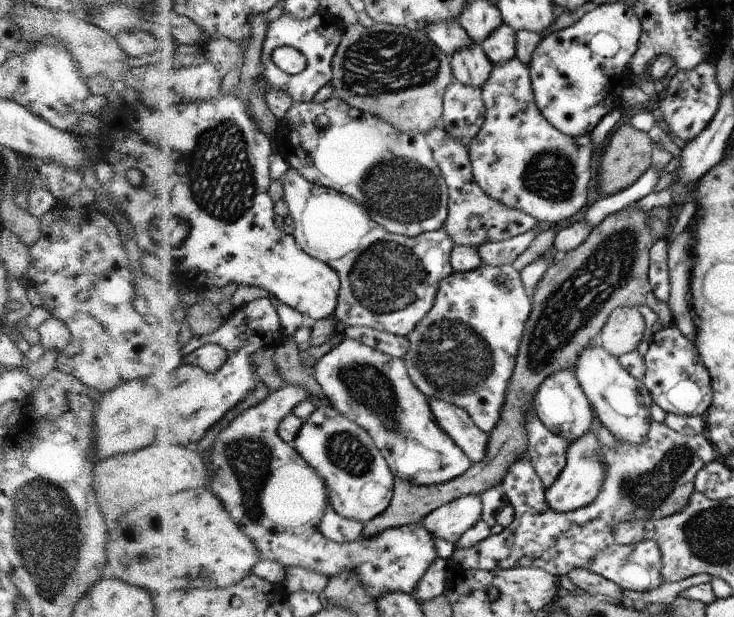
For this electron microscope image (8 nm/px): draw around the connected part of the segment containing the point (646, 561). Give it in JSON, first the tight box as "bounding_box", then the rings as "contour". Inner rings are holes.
{"bounding_box":[452,420,714,592],"contour":[[[652,420],[651,432],[649,433],[648,442],[642,442],[642,444],[628,444],[628,442],[617,440],[613,449],[610,448],[610,446],[600,446],[600,454],[603,455],[603,460],[607,463],[608,476],[605,484],[603,485],[603,489],[600,490],[599,496],[596,497],[596,500],[592,502],[591,505],[573,511],[568,511],[566,513],[560,513],[556,512],[556,510],[552,510],[552,507],[548,506],[548,503],[545,499],[544,486],[542,485],[540,478],[536,476],[536,470],[534,470],[532,465],[532,459],[528,458],[527,454],[525,453],[519,461],[511,464],[508,473],[500,484],[500,487],[507,493],[507,499],[509,500],[509,503],[512,505],[512,508],[514,508],[514,519],[512,520],[512,523],[508,527],[503,528],[500,534],[491,534],[488,536],[488,538],[486,538],[486,540],[478,542],[476,546],[470,546],[470,548],[455,547],[455,552],[453,553],[452,559],[455,562],[456,567],[459,570],[466,569],[491,571],[508,570],[511,568],[522,568],[523,566],[527,566],[541,568],[542,570],[548,571],[550,574],[553,574],[556,577],[566,577],[570,570],[588,569],[593,573],[604,576],[604,578],[615,582],[618,584],[618,586],[620,586],[621,589],[624,588],[624,590],[647,592],[648,590],[658,588],[662,582],[666,581],[663,578],[663,552],[659,544],[654,541],[645,540],[642,542],[637,542],[635,545],[620,546],[619,543],[615,541],[615,528],[620,524],[620,522],[630,522],[630,520],[640,520],[640,518],[658,519],[670,517],[671,515],[679,513],[682,509],[686,508],[686,506],[691,502],[691,497],[695,494],[695,478],[698,476],[703,466],[710,464],[712,460],[714,460],[714,448],[712,448],[712,444],[710,444],[710,442],[704,438],[704,435],[682,436],[680,432],[672,430],[671,427],[665,423],[659,424],[658,422],[654,422]]]}

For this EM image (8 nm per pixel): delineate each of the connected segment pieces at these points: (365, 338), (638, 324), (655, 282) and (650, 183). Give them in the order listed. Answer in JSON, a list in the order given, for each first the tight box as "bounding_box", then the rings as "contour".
[{"bounding_box":[346,326,410,359],"contour":[[[350,326],[346,328],[346,336],[367,343],[368,346],[376,347],[394,358],[404,359],[404,356],[408,356],[410,343],[408,337],[404,335],[381,331],[374,327]]]},{"bounding_box":[598,307,644,358],"contour":[[[622,307],[611,313],[610,320],[598,336],[610,354],[617,358],[638,348],[644,332],[644,318],[638,307]]]},{"bounding_box":[650,239,671,302],"contour":[[[667,239],[657,240],[650,250],[650,283],[654,296],[660,302],[671,297],[670,264],[667,262],[670,248]]]},{"bounding_box":[584,166,661,226],"contour":[[[654,166],[647,173],[644,173],[638,182],[632,184],[627,189],[619,193],[604,196],[600,200],[595,200],[590,205],[584,218],[590,226],[598,226],[609,214],[618,212],[632,203],[636,203],[644,196],[647,196],[656,188],[661,171],[656,170]]]}]

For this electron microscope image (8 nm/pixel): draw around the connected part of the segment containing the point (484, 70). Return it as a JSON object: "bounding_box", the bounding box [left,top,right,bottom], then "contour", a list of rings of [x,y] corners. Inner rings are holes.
{"bounding_box":[451,42,493,90],"contour":[[[473,42],[468,48],[456,50],[454,56],[451,57],[456,81],[482,90],[482,86],[490,78],[493,67],[490,60],[486,58],[486,54],[482,52],[482,45]]]}

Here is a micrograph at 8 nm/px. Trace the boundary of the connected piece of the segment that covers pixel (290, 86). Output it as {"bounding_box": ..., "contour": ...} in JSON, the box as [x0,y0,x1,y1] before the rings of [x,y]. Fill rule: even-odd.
{"bounding_box":[263,11,346,102],"contour":[[[319,11],[312,18],[298,18],[292,14],[283,14],[279,19],[269,24],[263,52],[264,64],[266,64],[264,82],[268,84],[268,89],[288,90],[288,94],[292,94],[295,102],[314,102],[316,94],[320,94],[320,91],[334,80],[335,58],[339,53],[340,45],[343,44],[346,27],[344,22],[332,15],[331,12]],[[281,46],[294,46],[294,48],[302,50],[308,57],[308,68],[296,75],[288,74],[282,70],[274,62],[274,52]]]}

